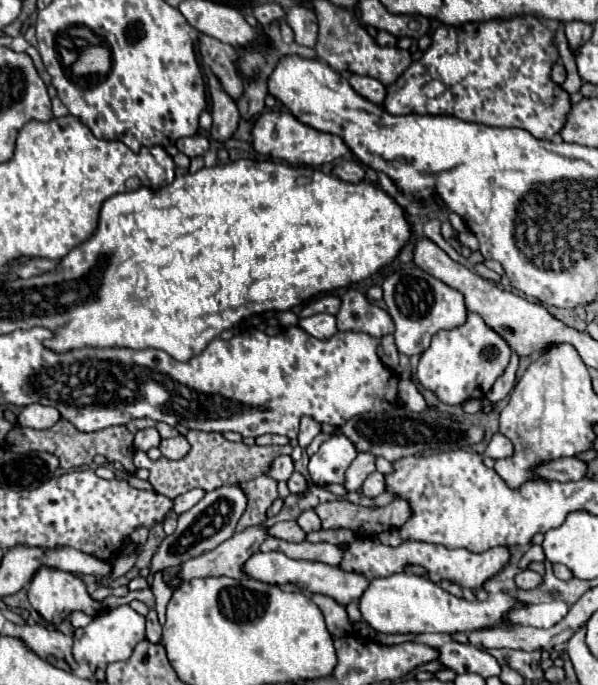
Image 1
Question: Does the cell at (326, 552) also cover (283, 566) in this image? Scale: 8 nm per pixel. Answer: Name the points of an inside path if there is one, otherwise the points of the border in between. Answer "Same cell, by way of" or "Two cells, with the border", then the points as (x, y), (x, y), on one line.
Two cells, with the border (259, 550), (264, 553), (281, 551), (290, 559), (319, 561), (328, 565), (340, 566)

